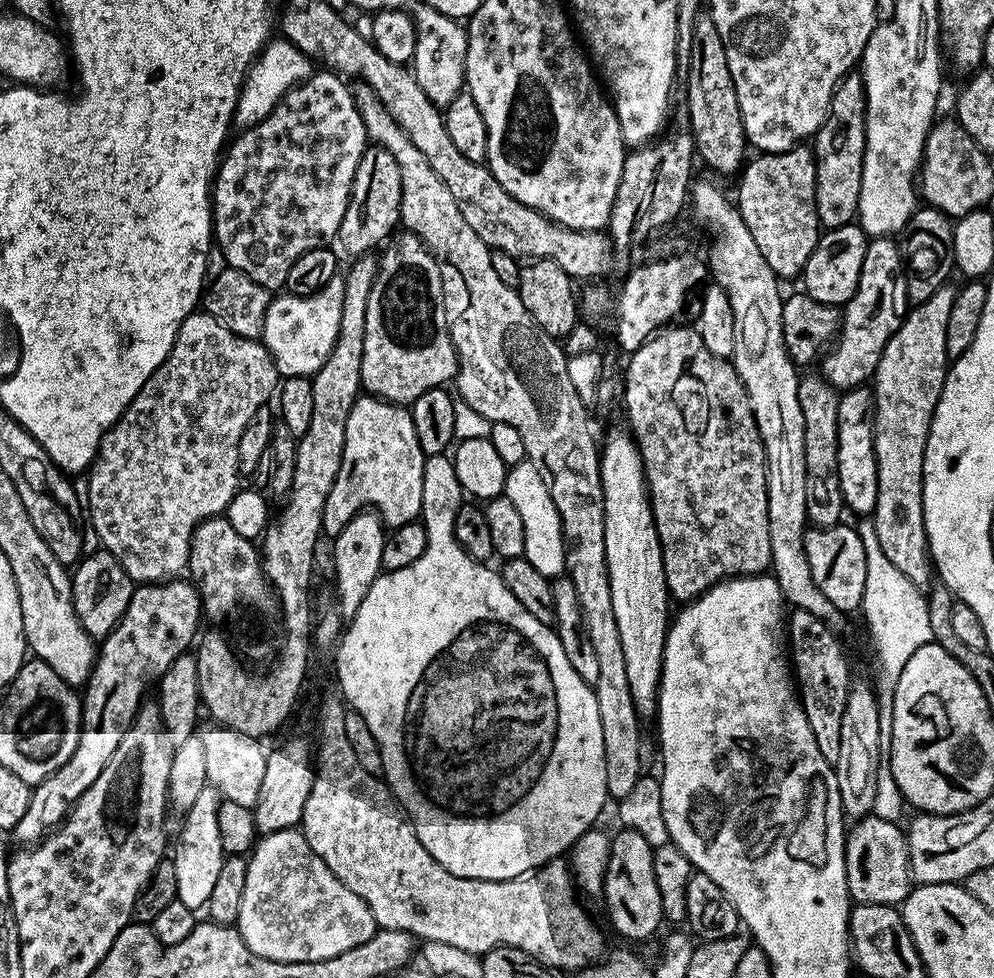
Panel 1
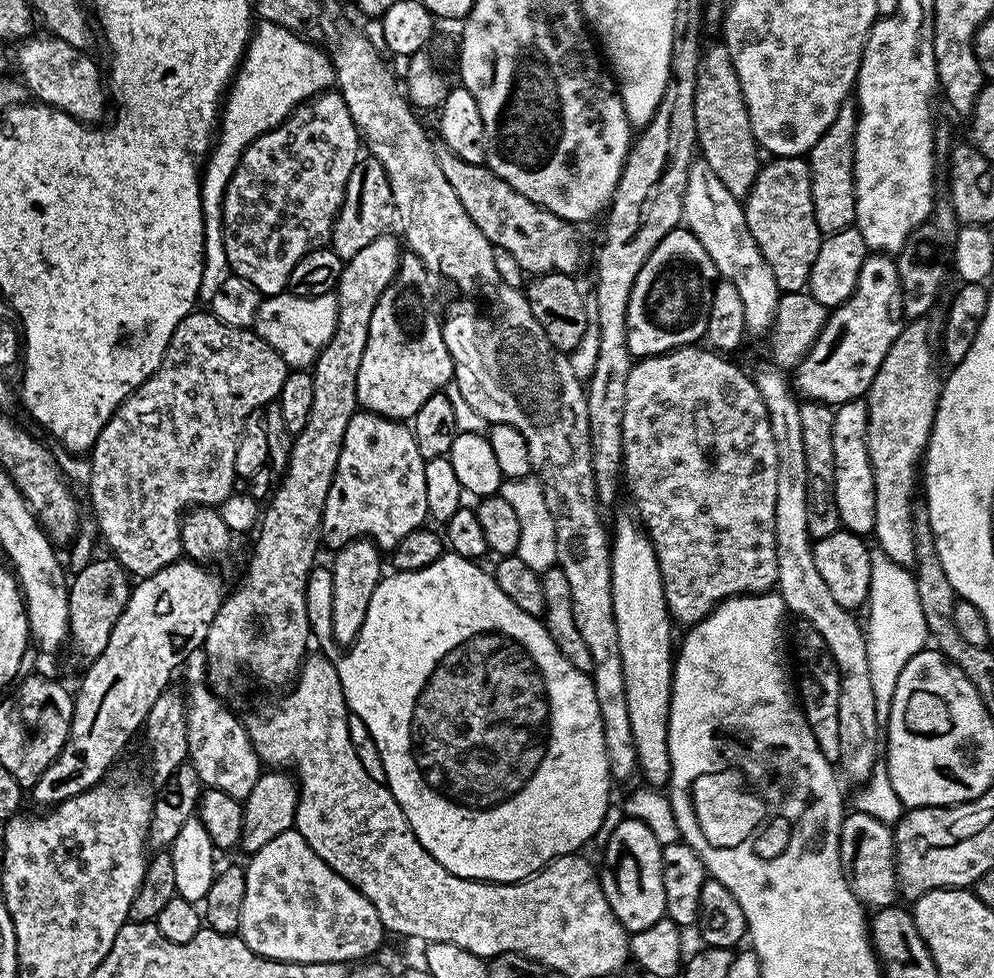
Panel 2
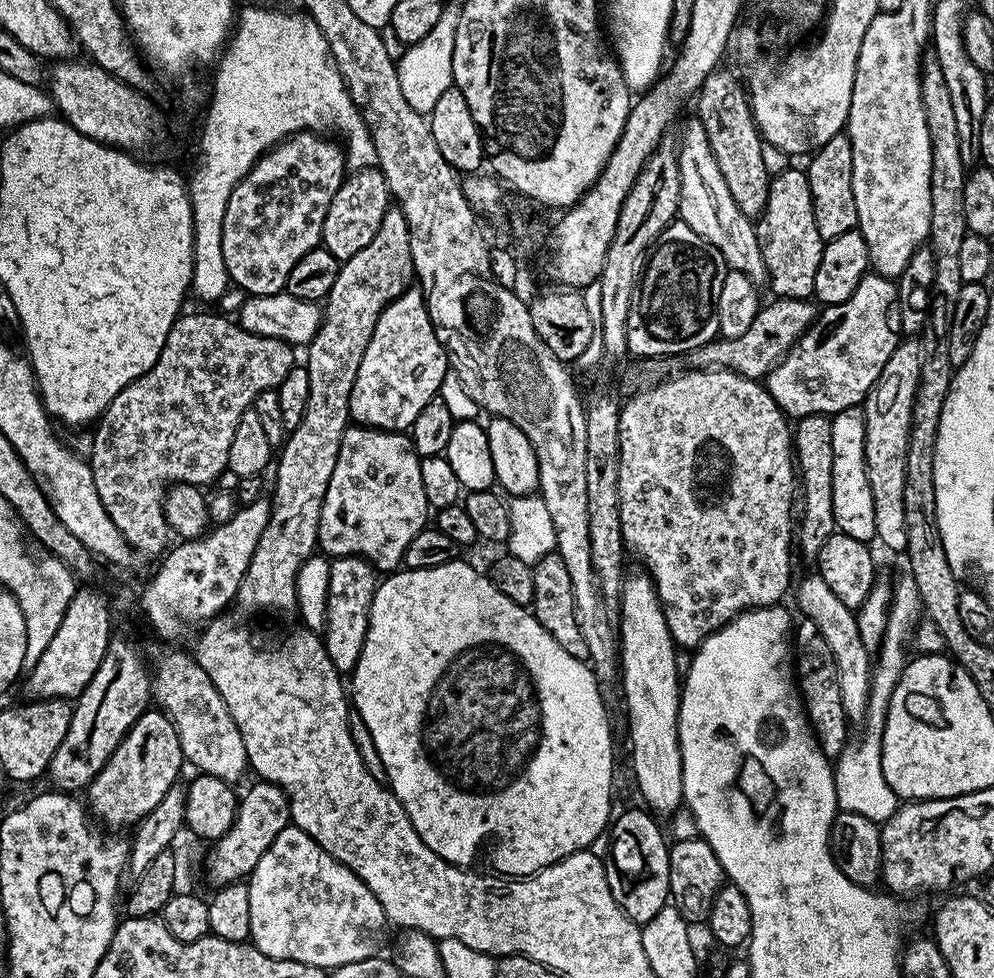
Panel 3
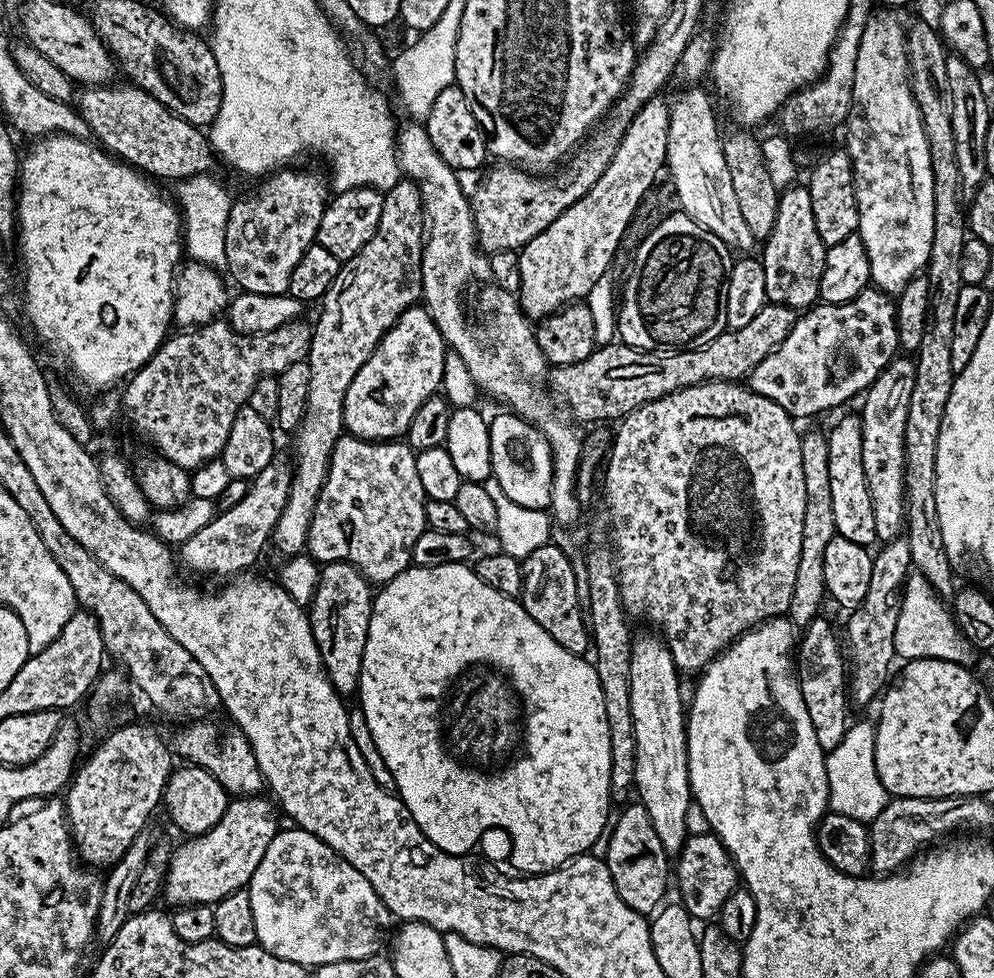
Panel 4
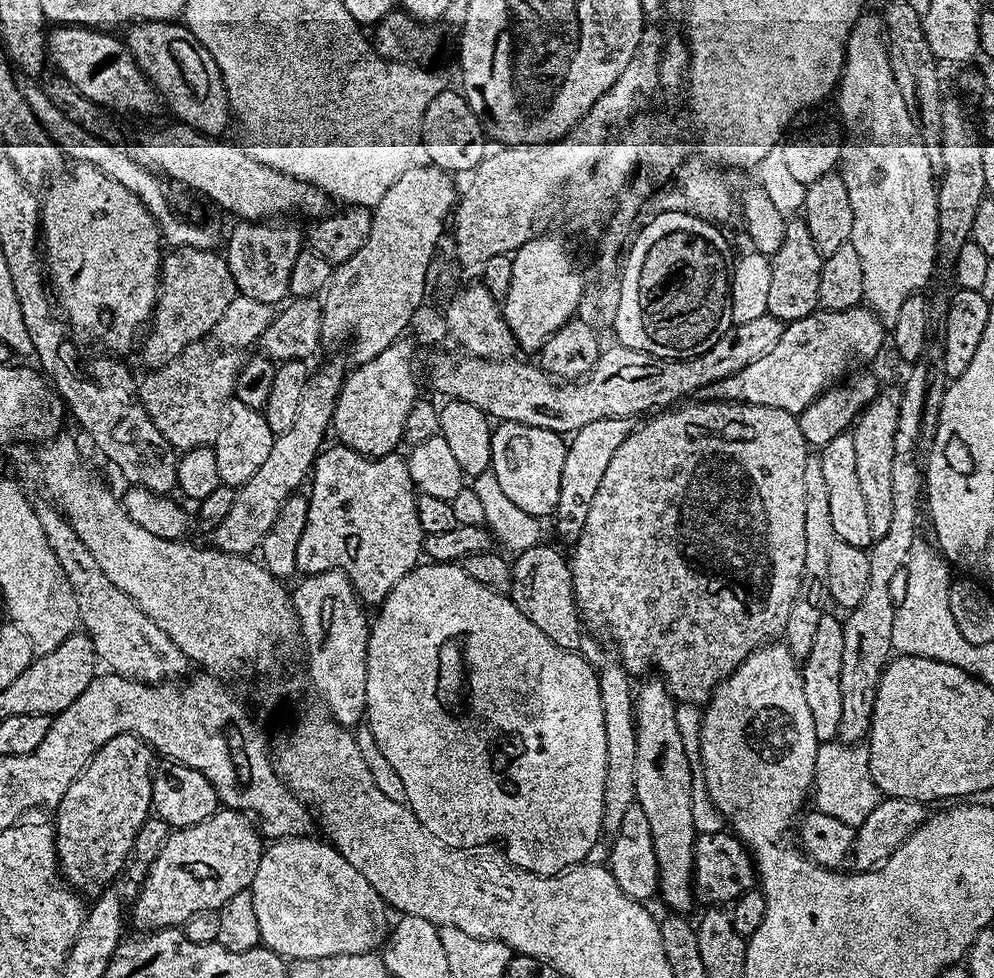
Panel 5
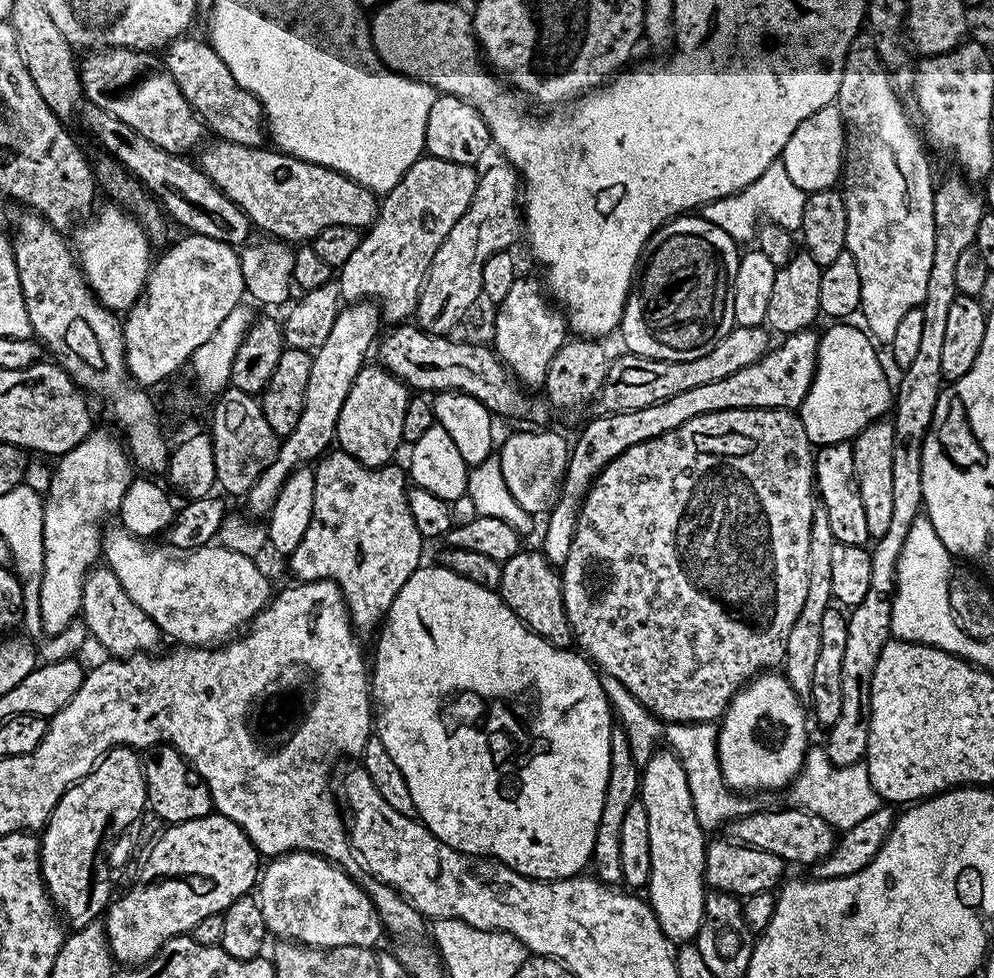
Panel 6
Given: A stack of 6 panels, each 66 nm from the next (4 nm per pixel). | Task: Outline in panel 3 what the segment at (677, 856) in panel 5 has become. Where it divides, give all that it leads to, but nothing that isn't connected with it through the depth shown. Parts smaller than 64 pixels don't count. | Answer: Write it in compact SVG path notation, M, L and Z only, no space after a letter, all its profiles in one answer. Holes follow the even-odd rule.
M629 575L625 579L618 615L618 676L622 684L624 680L624 704L628 707L632 772L636 775L640 796L645 800L643 803L653 813L672 814L684 804L682 750L678 738L682 677L677 672L678 645L672 641L651 576Z

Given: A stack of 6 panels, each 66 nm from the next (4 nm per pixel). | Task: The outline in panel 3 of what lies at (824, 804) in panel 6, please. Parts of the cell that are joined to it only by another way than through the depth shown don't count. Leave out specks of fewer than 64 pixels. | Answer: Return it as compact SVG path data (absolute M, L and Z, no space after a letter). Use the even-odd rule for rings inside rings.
M875 699L868 700L867 714L864 716L862 731L864 734L857 744L847 745L837 756L833 767L833 795L837 807L844 812L860 814L876 823L889 820L899 807L900 800L886 782L882 774L881 744L884 737L885 722L876 720Z

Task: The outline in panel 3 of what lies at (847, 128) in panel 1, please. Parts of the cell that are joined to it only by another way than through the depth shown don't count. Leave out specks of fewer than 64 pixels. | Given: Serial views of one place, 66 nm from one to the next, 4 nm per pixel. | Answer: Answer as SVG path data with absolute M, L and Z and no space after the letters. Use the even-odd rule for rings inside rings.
M847 131L839 132L834 138L830 138L830 142L826 142L826 146L811 153L808 162L806 171L818 234L827 242L838 238L838 234L857 231L858 206L854 206L854 182L852 181L854 150L850 146Z

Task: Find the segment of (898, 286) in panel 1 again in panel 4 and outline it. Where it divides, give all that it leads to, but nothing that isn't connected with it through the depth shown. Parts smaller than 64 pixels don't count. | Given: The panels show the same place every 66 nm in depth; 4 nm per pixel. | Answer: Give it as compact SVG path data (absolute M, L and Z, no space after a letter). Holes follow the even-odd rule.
M875 286L863 288L850 302L841 304L817 303L803 314L797 315L790 334L786 334L786 342L774 350L746 377L747 387L753 392L762 394L762 398L770 398L770 402L778 402L782 410L786 410L793 418L800 416L816 416L819 412L828 412L847 400L852 400L867 392L869 386L884 371L884 367L897 359L898 330L896 329L896 306L893 297L880 291Z

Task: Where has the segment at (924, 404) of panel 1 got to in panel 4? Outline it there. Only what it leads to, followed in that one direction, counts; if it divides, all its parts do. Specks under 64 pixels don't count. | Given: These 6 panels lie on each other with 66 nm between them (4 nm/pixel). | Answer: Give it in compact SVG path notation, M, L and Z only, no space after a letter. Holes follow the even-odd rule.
M897 358L884 367L884 371L878 374L878 378L869 386L867 392L863 393L864 409L858 412L862 422L862 470L866 470L866 486L870 490L870 506L874 506L874 530L877 541L887 542L895 540L897 536L905 531L904 516L904 435L906 434L906 410L910 406L910 394L914 391L914 374L916 373L916 361L912 358Z

